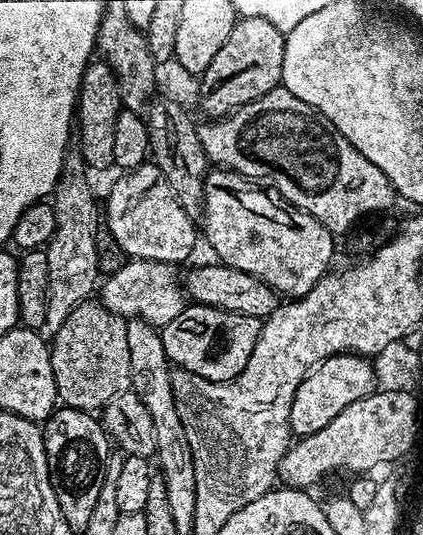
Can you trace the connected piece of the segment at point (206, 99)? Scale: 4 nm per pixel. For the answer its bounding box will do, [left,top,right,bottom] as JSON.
[199,17,285,119]

